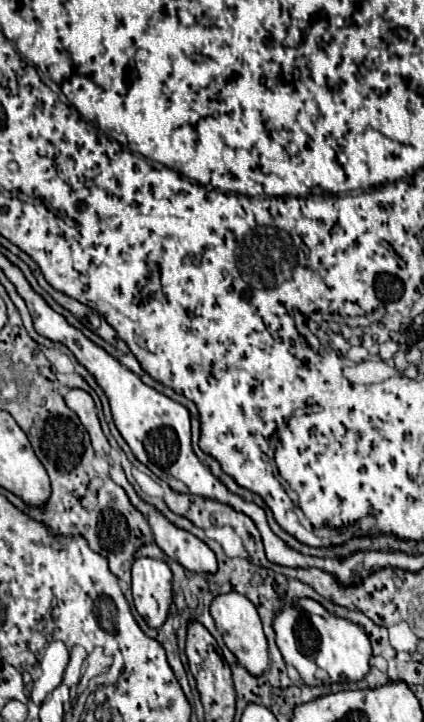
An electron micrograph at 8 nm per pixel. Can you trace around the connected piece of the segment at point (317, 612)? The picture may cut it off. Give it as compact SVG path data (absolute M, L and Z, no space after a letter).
M302 597L292 605L294 607L282 607L274 617L276 643L286 665L292 665L306 685L322 683L314 675L318 669L324 669L328 673L330 683L342 679L360 681L370 671L368 661L372 655L372 647L366 631L358 623L332 615L326 607L308 597Z

